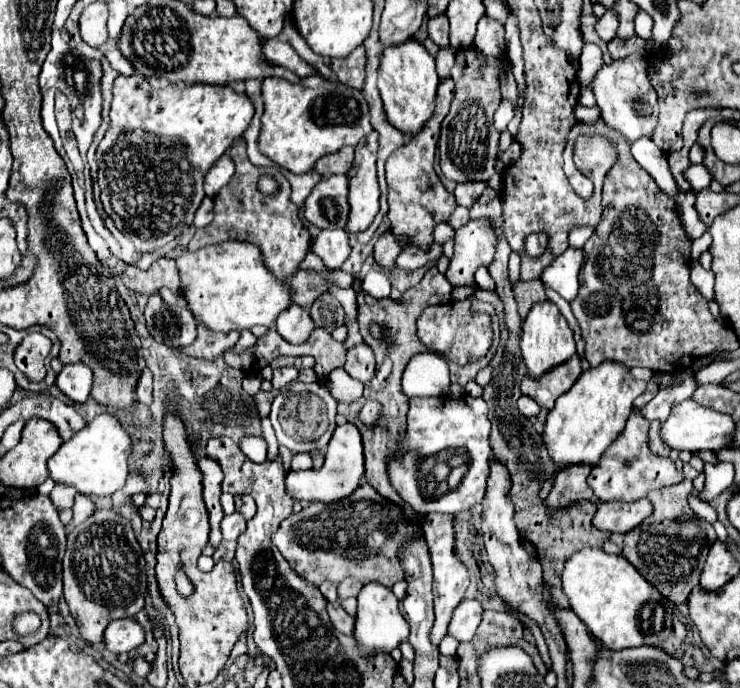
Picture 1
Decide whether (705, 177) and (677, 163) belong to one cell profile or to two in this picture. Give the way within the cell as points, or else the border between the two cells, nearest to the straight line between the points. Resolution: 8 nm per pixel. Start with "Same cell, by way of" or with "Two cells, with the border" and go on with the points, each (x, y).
Two cells, with the border (690, 163), (690, 166), (683, 172), (683, 176), (685, 176), (685, 180), (687, 180), (687, 182), (691, 184), (692, 191)

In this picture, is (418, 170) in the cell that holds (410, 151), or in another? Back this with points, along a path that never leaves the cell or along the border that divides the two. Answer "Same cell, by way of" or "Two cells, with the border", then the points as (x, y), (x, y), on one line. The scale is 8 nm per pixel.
Same cell, by way of (417, 159)

